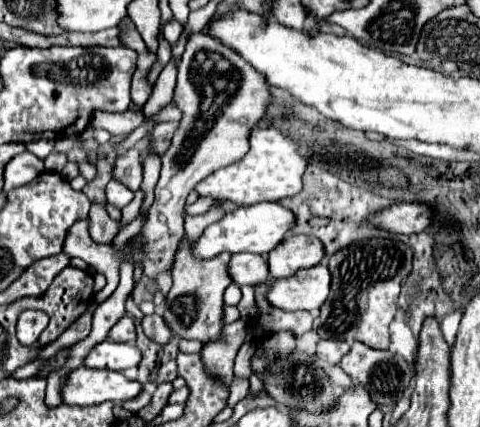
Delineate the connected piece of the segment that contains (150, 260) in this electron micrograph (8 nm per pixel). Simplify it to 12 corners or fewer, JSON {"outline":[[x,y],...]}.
{"outline":[[190,35],[136,247],[172,267],[188,193],[250,147],[270,83],[236,51]]}

